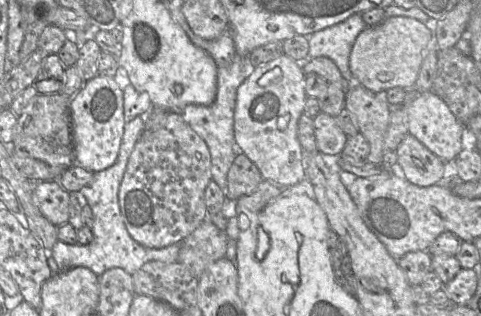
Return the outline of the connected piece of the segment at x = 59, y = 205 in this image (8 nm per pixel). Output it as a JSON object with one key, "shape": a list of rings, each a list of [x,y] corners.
{"shape":[[[55,181],[33,183],[36,204],[42,215],[53,225],[68,223],[70,193]]]}

